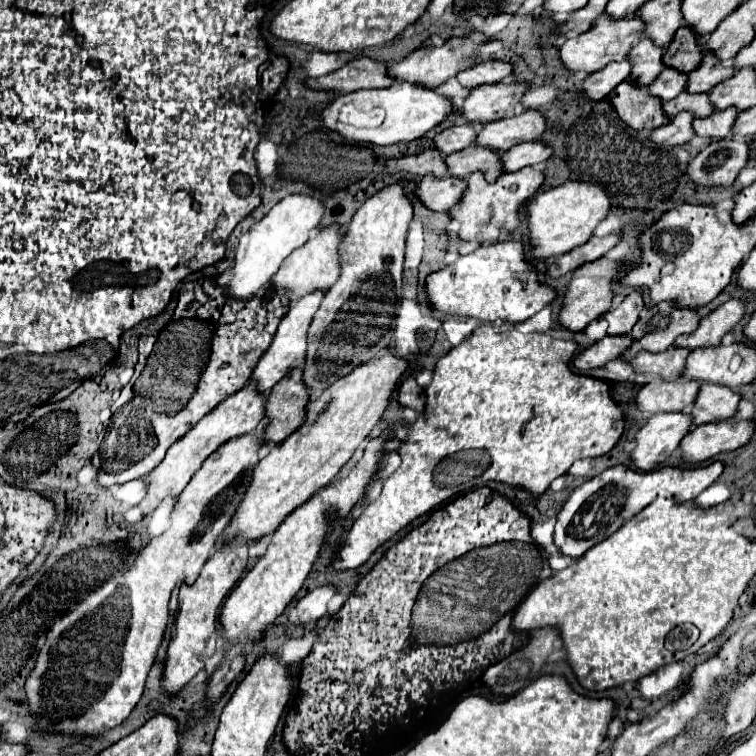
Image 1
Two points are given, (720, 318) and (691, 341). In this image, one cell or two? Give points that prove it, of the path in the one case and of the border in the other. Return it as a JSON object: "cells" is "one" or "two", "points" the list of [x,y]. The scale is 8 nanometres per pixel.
{"cells":"one","points":[[709,338]]}

